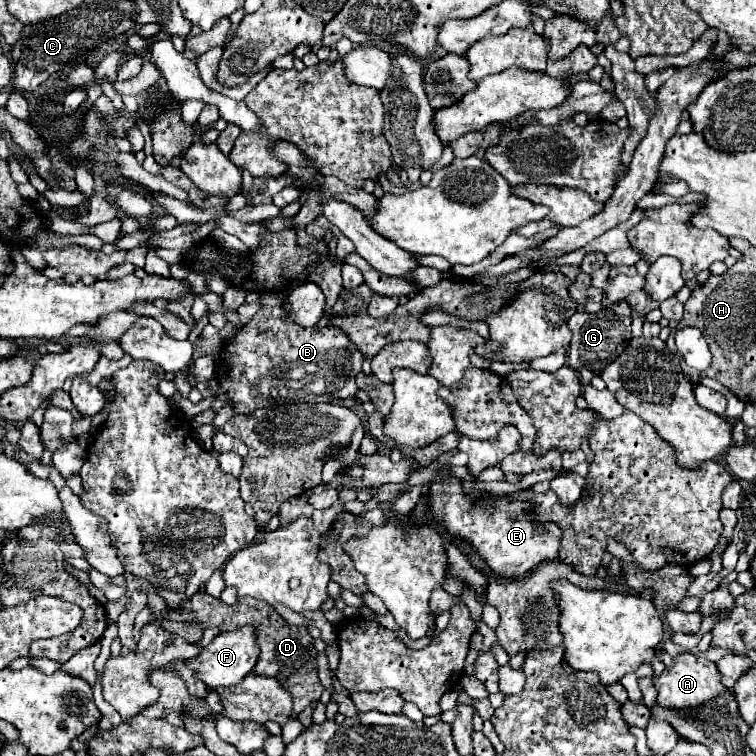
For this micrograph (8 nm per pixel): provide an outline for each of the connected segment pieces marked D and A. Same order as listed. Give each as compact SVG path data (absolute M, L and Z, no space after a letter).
M196 592L188 602L184 602L182 608L178 608L178 612L180 610L194 610L198 614L194 622L202 622L204 626L220 626L222 632L236 630L244 624L254 624L258 628L256 642L260 646L260 658L258 658L254 672L276 678L282 684L282 688L286 688L292 694L292 700L294 700L292 718L296 718L312 702L320 700L324 686L320 684L318 674L316 674L316 656L318 654L312 646L312 636L308 634L306 626L288 624L280 614L276 614L268 606L268 602L260 602L256 598L238 598L238 602L234 606L228 606L220 598L214 598L206 592Z
M678 654L674 656L672 668L666 668L660 676L654 676L654 686L658 690L658 702L662 706L676 706L676 708L692 708L700 706L716 696L720 696L726 688L720 682L720 672L714 662L706 660L700 654Z

